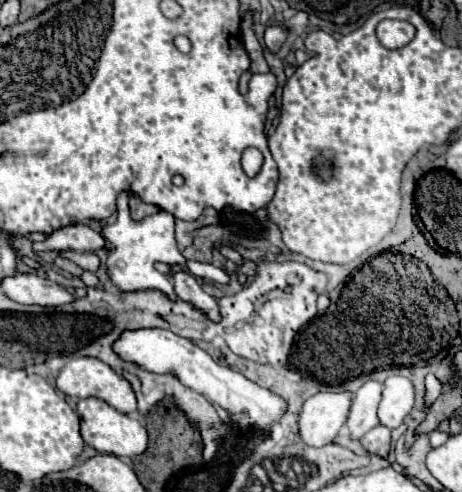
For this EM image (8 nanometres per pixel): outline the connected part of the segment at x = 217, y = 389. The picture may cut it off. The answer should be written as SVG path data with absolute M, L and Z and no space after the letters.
M162 328L124 330L120 338L114 340L112 350L118 354L118 358L136 364L142 370L176 376L184 386L206 396L206 400L212 402L212 406L221 418L234 420L233 424L241 433L256 432L258 428L270 430L274 422L286 412L286 402L280 396L256 386L240 372L216 364L202 348L198 348L188 338L182 338L170 330L162 330Z

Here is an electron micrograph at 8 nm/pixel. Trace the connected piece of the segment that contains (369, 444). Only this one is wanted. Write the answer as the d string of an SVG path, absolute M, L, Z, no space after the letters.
M376 426L372 428L364 438L362 444L368 450L368 454L378 454L378 456L386 456L390 452L390 428L386 426Z

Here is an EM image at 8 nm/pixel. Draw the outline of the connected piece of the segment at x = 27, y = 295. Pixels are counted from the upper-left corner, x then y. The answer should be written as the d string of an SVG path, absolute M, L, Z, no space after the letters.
M36 274L8 276L2 280L2 288L8 298L20 304L36 304L44 308L58 308L76 300L76 296L60 284Z

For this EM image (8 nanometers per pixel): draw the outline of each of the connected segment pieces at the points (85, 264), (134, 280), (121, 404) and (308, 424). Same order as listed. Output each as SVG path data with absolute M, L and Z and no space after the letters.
M64 250L62 252L64 258L74 260L80 268L88 270L88 272L96 272L100 266L100 258L94 252L74 252L74 250Z
M122 192L118 196L118 220L116 224L104 226L104 236L108 240L108 244L112 246L112 252L108 256L108 276L112 278L112 282L124 290L124 292L138 292L138 290L157 290L173 288L172 282L167 279L166 275L156 270L154 265L158 262L156 254L164 254L160 256L162 262L168 264L178 264L180 262L180 252L174 244L174 216L170 216L170 212L166 210L158 210L154 216L148 216L140 222L132 220L129 212L130 194Z
M78 356L78 358L72 358L58 374L56 378L56 384L58 384L58 390L68 394L68 396L74 396L74 398L90 398L90 396L96 396L96 398L102 398L106 400L112 408L116 408L118 412L134 412L136 410L136 398L134 398L134 392L130 388L130 384L118 376L108 364L104 364L102 360L98 358L92 358L92 356Z
M324 390L310 396L300 414L302 440L310 446L328 444L346 424L350 404L352 394L346 390L342 392Z

